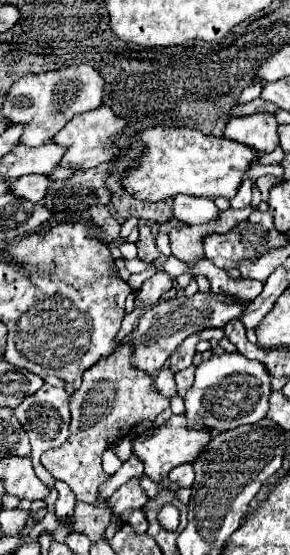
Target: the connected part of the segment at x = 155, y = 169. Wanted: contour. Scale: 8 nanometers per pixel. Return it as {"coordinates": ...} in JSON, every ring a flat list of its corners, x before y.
{"coordinates":[[153,127,139,133,139,139,145,145,141,163,129,171,129,175,121,181,121,185,135,197,147,201,171,199,173,195,179,193,211,199,221,195,231,199,241,187,243,175,249,171,251,163,257,161,257,151,253,151,251,147,229,141,225,137,195,133,193,129]]}

